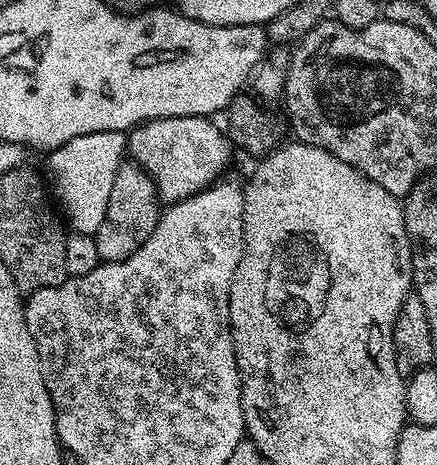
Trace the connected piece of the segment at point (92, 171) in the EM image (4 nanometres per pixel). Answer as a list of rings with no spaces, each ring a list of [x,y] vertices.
[[[109,130],[76,136],[45,155],[44,174],[53,201],[60,207],[61,217],[73,233],[92,236],[100,224],[104,224],[104,212],[108,212],[108,196],[112,196],[112,183],[116,181],[116,172],[124,165],[127,154],[127,135],[121,130]]]

